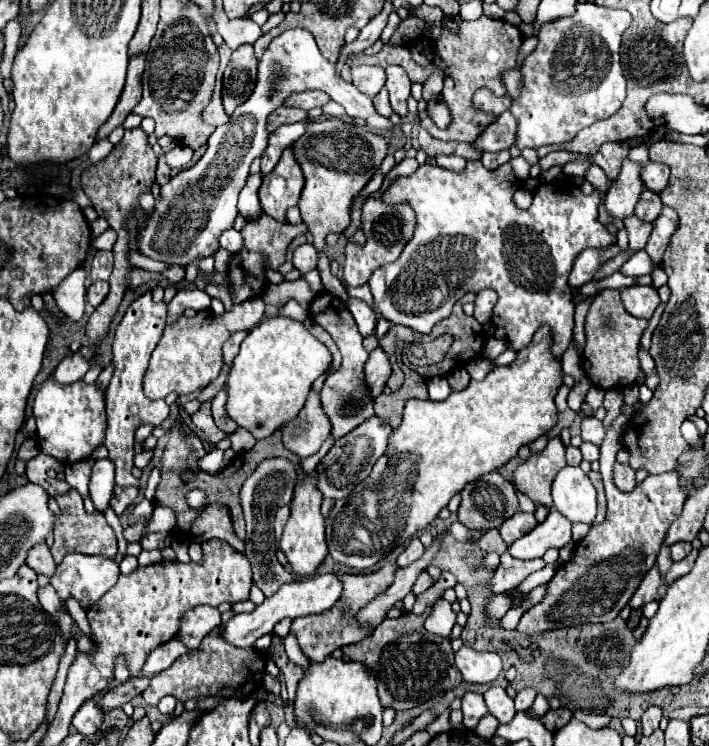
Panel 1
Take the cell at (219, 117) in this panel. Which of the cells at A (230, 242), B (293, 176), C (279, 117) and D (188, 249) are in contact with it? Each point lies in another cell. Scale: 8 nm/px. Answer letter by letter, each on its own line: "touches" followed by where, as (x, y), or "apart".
A: apart
B: apart
C: apart
D: touches (223, 124)

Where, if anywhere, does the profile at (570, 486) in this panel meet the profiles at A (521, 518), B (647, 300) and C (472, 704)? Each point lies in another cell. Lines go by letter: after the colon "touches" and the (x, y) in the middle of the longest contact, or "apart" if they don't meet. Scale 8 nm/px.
A: apart
B: apart
C: apart

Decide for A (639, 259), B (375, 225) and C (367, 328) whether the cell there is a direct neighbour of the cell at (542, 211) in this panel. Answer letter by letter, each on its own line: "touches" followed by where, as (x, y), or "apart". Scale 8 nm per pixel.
A: apart
B: touches (408, 241)
C: touches (375, 311)

